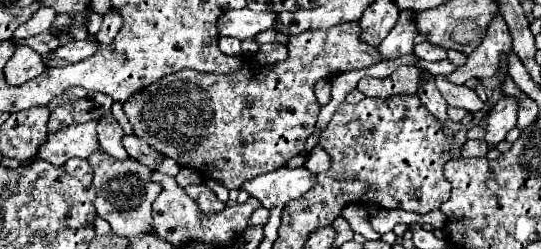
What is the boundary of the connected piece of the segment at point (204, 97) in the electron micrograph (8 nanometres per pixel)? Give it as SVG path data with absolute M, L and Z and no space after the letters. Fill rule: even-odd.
M357 21L333 25L329 29L303 31L289 39L289 57L271 65L259 65L243 61L243 67L235 73L199 73L183 69L179 73L161 77L157 83L135 93L131 101L123 103L123 111L133 125L137 137L147 141L159 153L175 159L179 165L195 169L201 177L215 177L227 189L239 189L251 177L283 167L291 157L305 151L305 139L315 131L315 123L321 111L313 87L321 79L329 79L333 73L347 73L355 69L367 69L379 63L383 57L377 47L367 45L361 39L361 27ZM245 63L249 65L249 77L245 77Z

